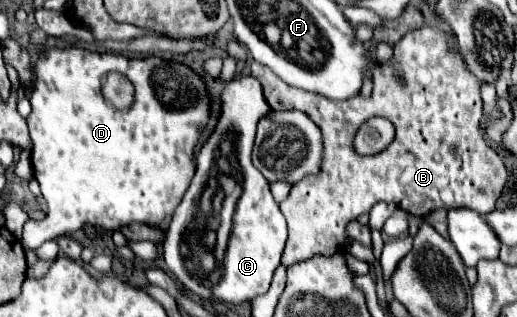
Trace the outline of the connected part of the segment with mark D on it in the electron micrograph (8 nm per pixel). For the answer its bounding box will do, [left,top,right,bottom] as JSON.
[20,46,210,250]

